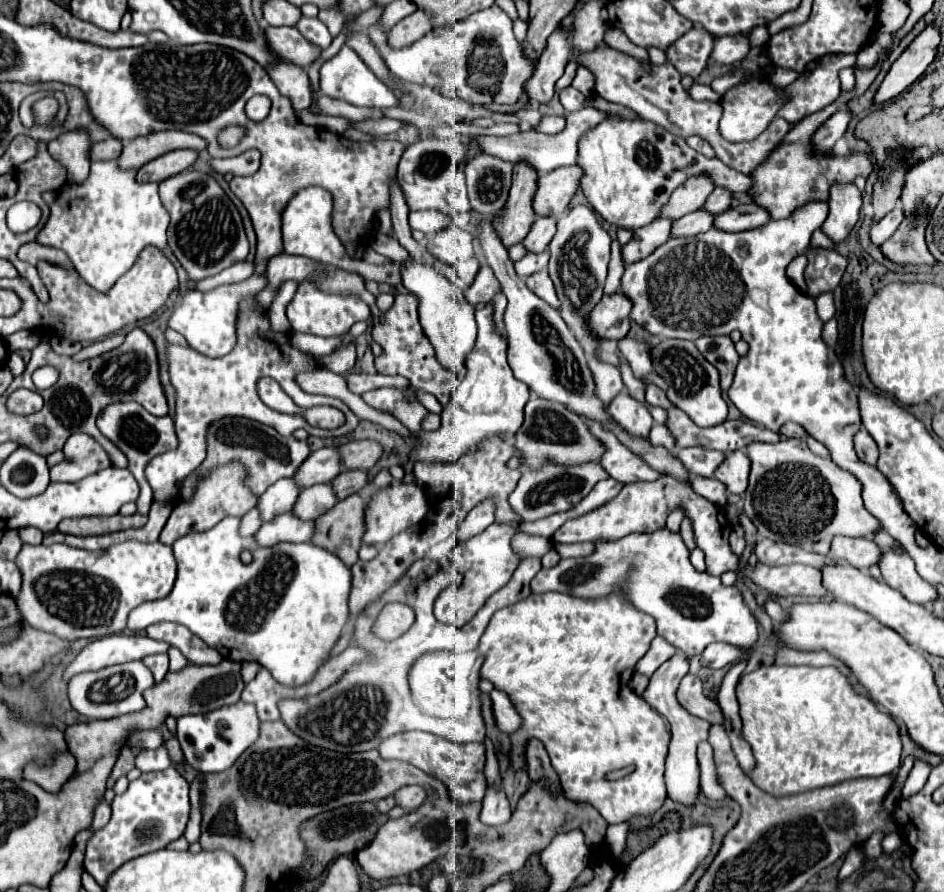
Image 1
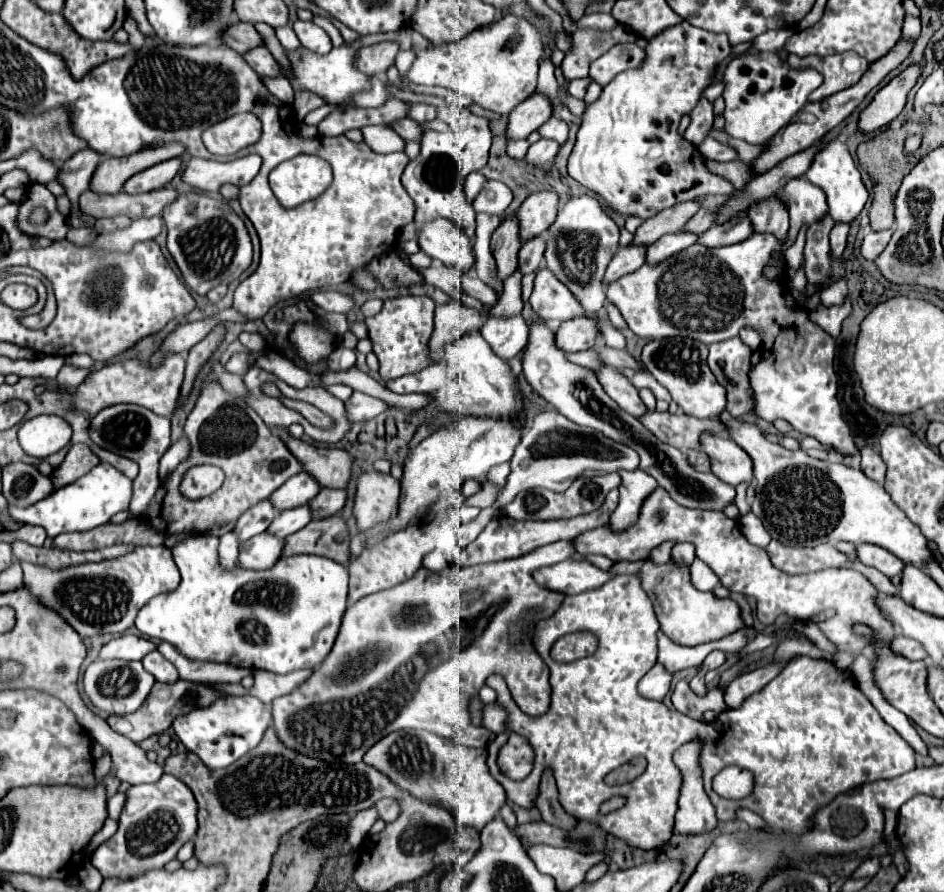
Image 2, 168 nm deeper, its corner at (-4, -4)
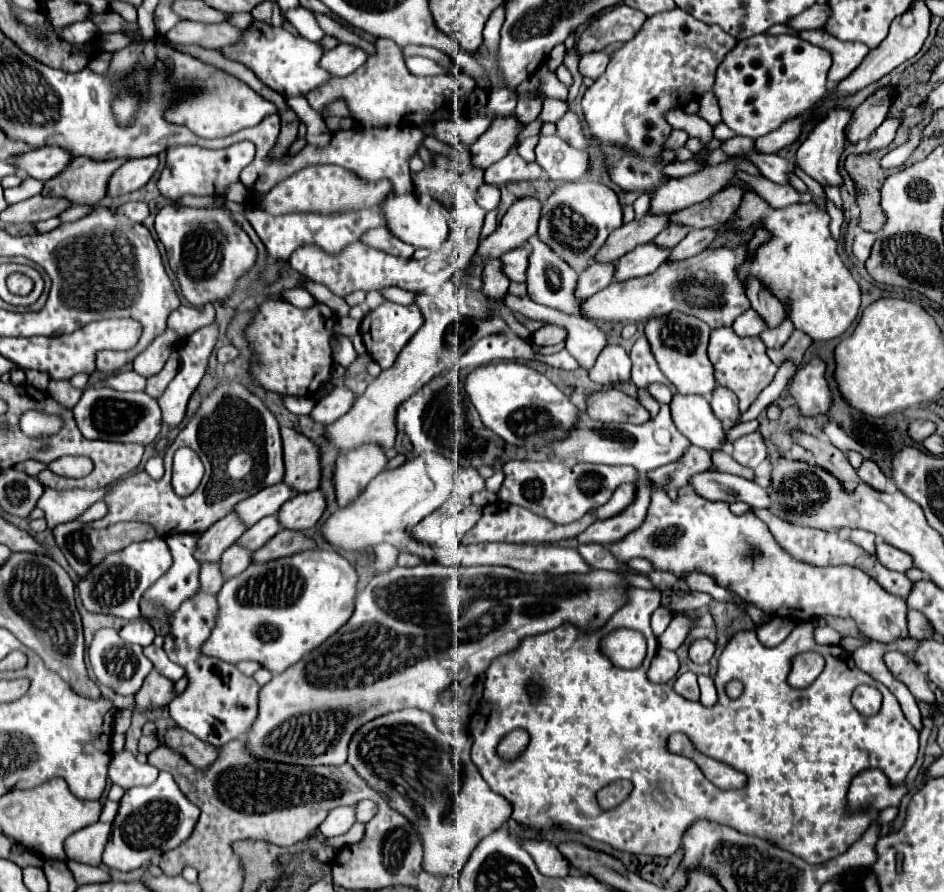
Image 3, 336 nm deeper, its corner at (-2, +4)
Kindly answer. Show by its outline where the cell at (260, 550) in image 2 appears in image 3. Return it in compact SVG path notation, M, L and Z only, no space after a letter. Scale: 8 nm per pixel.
M233 544L229 550L225 550L225 554L221 556L221 574L223 578L233 578L237 574L241 574L249 564L251 564L251 550L245 550L237 544Z

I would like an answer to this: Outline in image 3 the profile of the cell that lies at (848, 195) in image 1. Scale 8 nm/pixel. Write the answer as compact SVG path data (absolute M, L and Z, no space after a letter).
M833 108L825 114L821 122L813 126L807 140L797 150L797 166L805 170L811 178L815 178L819 184L831 184L841 186L841 174L839 174L839 156L845 148L845 126L851 118L851 110L847 108Z

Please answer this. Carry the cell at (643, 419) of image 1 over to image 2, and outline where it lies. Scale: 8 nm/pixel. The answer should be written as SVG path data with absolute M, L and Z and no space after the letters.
M603 366L597 370L597 378L603 384L605 392L619 404L621 410L631 414L633 418L641 418L647 412L647 406L637 394L637 388L617 372L617 368Z

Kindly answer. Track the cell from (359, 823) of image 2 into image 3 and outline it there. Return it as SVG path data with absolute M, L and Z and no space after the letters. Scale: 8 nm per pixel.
M353 806L335 808L329 812L329 816L323 820L323 824L317 828L317 832L323 836L339 836L339 834L345 834L353 824L355 824Z

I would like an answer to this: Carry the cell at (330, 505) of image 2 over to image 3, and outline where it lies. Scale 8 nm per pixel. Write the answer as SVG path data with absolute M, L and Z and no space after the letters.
M313 490L313 492L297 494L295 498L289 498L289 502L281 506L277 516L281 518L281 528L311 530L315 528L323 510L325 510L325 498L321 490Z

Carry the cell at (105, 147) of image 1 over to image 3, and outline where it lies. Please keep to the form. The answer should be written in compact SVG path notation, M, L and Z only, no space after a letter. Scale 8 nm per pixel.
M45 146L45 148L19 154L17 158L11 158L11 164L21 174L45 182L55 174L59 174L69 164L69 160L71 160L71 154L67 150L61 150L57 146Z

